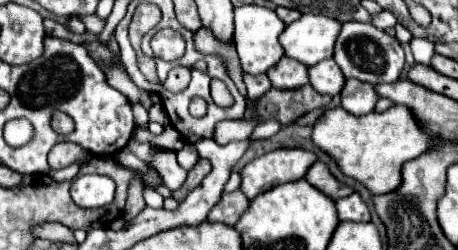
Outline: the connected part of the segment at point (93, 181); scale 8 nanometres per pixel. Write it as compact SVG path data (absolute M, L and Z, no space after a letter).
M82 175L71 185L70 194L78 206L106 206L114 200L116 184L104 175Z

